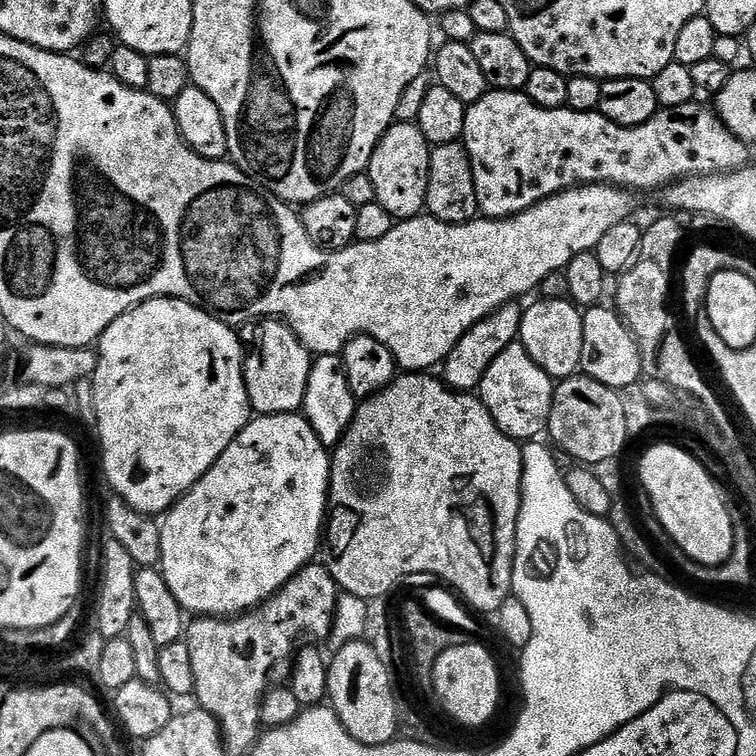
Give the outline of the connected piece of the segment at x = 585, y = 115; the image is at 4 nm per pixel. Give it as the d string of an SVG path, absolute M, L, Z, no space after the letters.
M490 90L478 102L467 105L467 110L462 143L474 170L480 212L488 218L516 216L547 196L557 196L581 184L615 184L617 188L637 193L651 188L663 190L689 176L736 172L754 160L753 149L739 140L711 107L703 108L700 102L657 110L650 122L633 128L610 122L599 110L576 112L567 106L540 108L523 91Z

